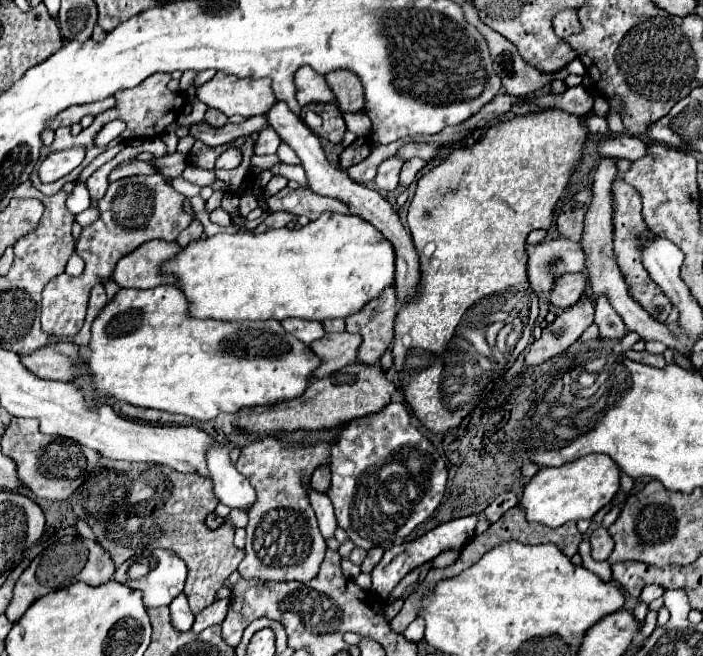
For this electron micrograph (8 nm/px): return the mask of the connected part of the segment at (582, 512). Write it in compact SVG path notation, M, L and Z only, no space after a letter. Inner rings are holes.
M585 455L561 467L543 467L523 489L519 503L525 507L527 521L559 527L567 521L591 519L617 495L621 483L621 469L607 455Z

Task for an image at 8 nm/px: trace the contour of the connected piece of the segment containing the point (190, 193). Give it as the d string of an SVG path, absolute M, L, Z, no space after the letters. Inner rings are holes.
M181 177L171 180L170 184L177 192L183 194L188 198L199 195L201 190L201 187L199 187L198 185L189 183Z

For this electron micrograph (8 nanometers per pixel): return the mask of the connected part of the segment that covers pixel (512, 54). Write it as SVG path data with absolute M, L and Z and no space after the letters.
M465 1L461 5L461 9L463 9L465 19L473 27L477 27L479 33L485 37L491 59L493 59L493 69L501 77L501 85L503 85L505 93L521 97L521 95L537 91L539 87L547 85L553 79L553 75L541 73L541 71L533 69L529 63L525 63L521 59L521 55L517 53L517 47L509 39L501 37L497 31L483 25L477 17L477 11L473 9L473 5L469 1Z

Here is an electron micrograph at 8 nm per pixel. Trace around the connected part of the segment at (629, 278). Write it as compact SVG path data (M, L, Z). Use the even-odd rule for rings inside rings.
M621 175L617 177L617 181L613 183L613 201L615 201L615 213L613 213L613 225L615 225L615 255L617 255L617 263L619 269L625 277L625 283L629 287L629 295L657 321L665 323L667 315L669 315L669 299L667 295L661 291L659 285L655 285L655 281L649 277L649 273L645 271L643 263L641 263L641 237L645 237L647 241L655 239L655 233L645 225L645 219L641 215L641 203L639 203L639 193L627 185Z

